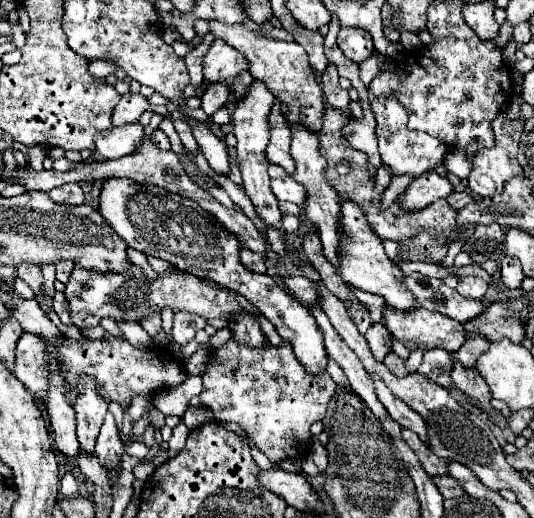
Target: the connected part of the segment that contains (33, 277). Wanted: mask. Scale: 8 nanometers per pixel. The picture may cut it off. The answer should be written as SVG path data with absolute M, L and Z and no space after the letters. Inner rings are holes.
M19 265L17 267L17 275L33 289L37 291L41 287L41 271L37 265Z

